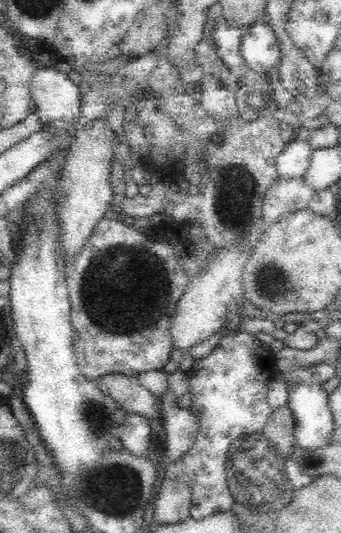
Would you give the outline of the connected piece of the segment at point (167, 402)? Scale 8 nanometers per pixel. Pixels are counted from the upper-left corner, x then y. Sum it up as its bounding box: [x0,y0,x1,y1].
[159,393,199,462]

